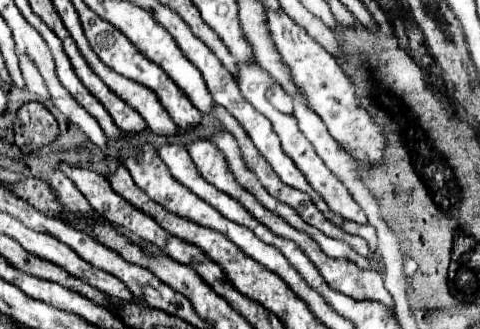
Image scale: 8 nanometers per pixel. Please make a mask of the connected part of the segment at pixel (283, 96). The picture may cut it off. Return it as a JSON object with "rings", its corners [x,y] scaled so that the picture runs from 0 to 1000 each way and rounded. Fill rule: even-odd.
{"rings":[[[569,264],[560,283],[556,283],[556,307],[581,331],[585,343],[598,343],[606,350],[606,295],[585,271],[585,264]]]}

